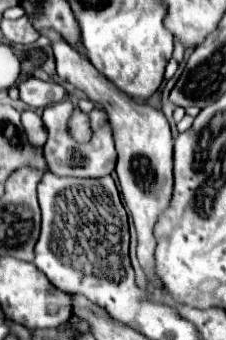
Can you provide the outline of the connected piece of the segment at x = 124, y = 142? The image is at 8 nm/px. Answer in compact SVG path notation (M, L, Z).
M42 29L40 35L46 35L52 41L58 75L70 85L74 85L76 89L84 91L88 99L94 99L108 115L108 121L114 133L114 141L116 141L116 151L118 151L116 173L118 173L120 187L124 193L126 209L132 213L136 233L138 233L138 261L144 273L150 275L154 273L154 249L156 249L154 225L158 217L168 209L172 187L174 187L174 173L172 173L174 141L172 141L170 125L158 109L146 103L136 103L126 93L122 93L118 87L114 87L106 77L102 77L90 65L90 61L84 55L70 49L70 45L56 31Z

